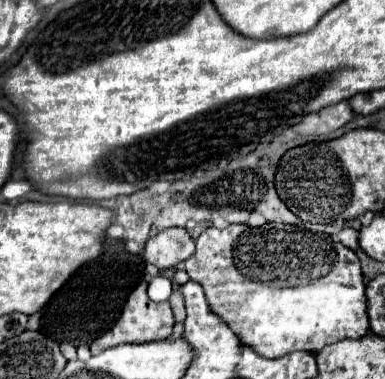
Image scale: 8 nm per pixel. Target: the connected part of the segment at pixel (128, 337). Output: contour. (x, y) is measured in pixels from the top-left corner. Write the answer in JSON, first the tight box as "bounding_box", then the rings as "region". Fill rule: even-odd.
{"bounding_box":[89,281,175,355],"region":[[[141,281],[131,291],[131,295],[127,297],[127,301],[123,305],[123,311],[121,311],[121,317],[117,319],[117,323],[105,335],[97,337],[89,345],[89,349],[91,349],[91,355],[97,355],[103,349],[109,349],[109,347],[115,347],[115,345],[123,345],[123,343],[147,343],[147,341],[155,341],[155,339],[167,339],[173,333],[173,325],[175,325],[175,317],[173,317],[173,309],[171,309],[169,301],[163,301],[163,303],[151,301],[147,297],[147,283]]]}

